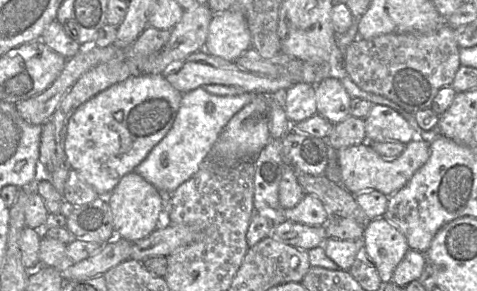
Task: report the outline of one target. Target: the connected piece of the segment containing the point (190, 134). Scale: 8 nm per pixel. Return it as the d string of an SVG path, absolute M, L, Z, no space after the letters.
M203 87L183 94L172 128L134 172L158 191L172 194L198 172L223 128L235 114L252 101L254 95L245 92L234 96L217 96L208 93Z

